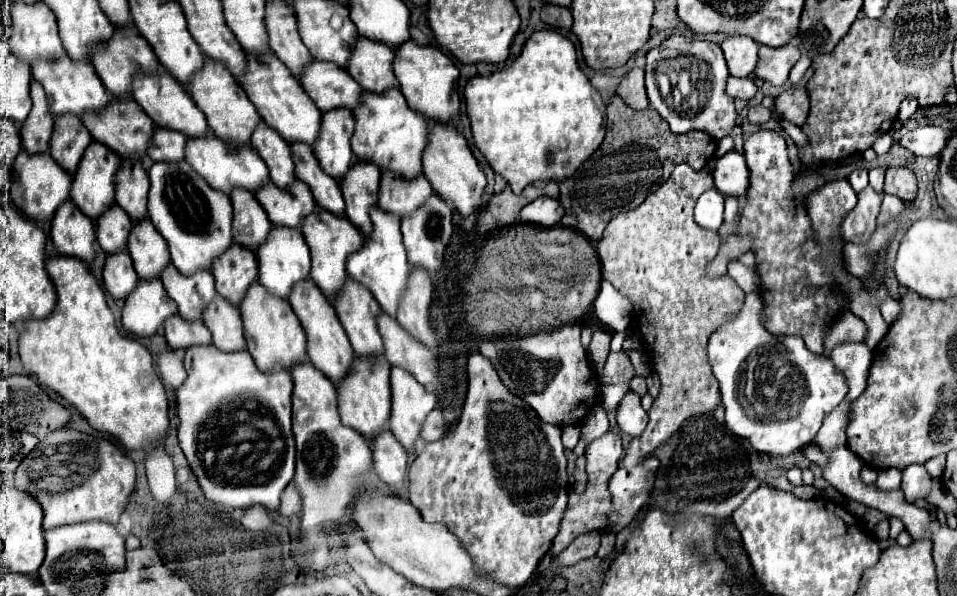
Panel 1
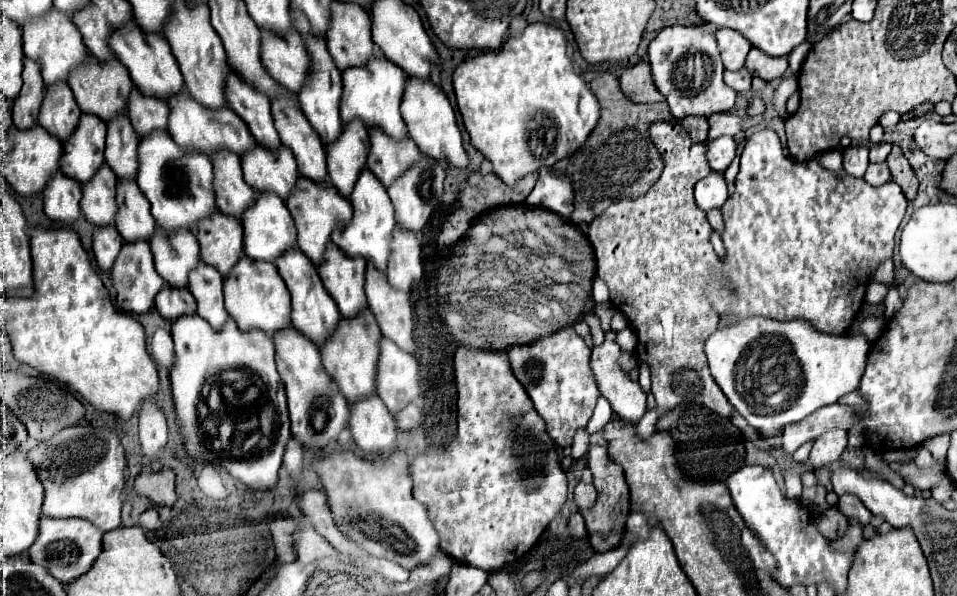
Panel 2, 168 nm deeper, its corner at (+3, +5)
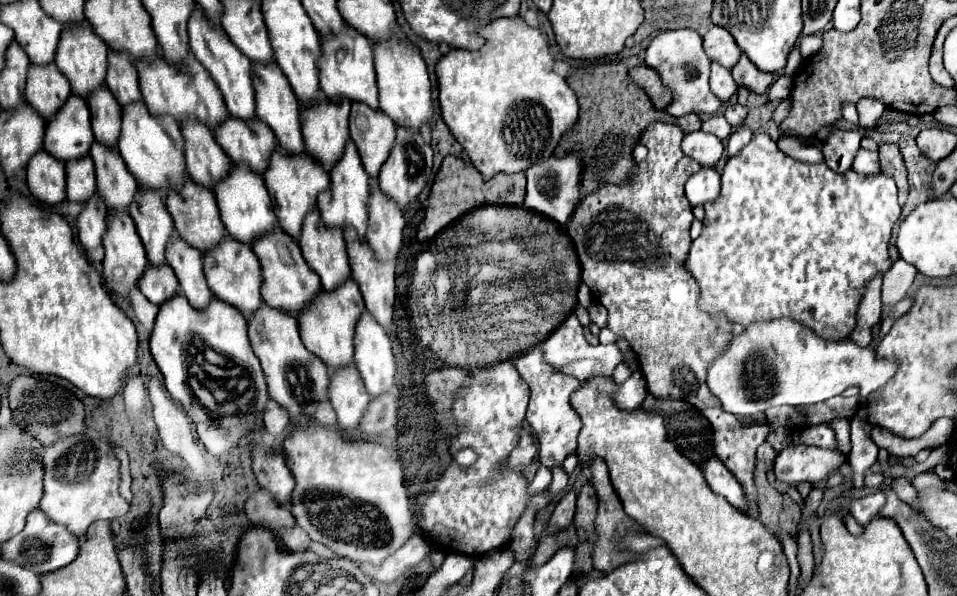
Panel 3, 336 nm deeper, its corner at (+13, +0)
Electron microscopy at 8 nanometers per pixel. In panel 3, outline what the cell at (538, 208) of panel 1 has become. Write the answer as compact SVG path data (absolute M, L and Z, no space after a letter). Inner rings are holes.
M550 157L548 161L536 161L536 165L526 169L528 177L528 193L524 199L524 207L538 211L550 219L554 219L560 225L566 225L570 215L574 213L580 197L580 161L576 157ZM548 179L548 181L542 181ZM548 183L554 183L554 187L548 187Z

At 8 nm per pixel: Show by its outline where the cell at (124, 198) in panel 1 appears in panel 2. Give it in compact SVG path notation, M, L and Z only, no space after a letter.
M126 116L126 120L114 120L106 132L106 162L120 180L136 178L138 172L138 136Z

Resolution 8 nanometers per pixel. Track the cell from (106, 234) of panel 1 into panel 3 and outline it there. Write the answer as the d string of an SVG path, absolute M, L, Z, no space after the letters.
M92 157L88 161L76 161L76 165L68 165L66 169L66 197L68 201L76 201L80 205L88 203L96 193L96 175Z

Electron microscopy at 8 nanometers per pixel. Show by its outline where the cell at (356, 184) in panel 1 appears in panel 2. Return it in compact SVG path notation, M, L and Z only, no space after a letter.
M344 124L342 140L326 148L326 166L330 182L338 188L344 198L350 198L350 192L366 166L366 156L370 150L370 140L362 124Z

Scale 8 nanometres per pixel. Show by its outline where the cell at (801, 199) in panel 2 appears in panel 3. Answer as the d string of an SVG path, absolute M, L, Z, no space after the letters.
M756 133L752 141L734 157L728 159L724 173L722 173L722 191L716 201L704 205L706 217L704 217L704 227L700 237L692 243L690 255L686 259L686 269L688 273L696 279L700 287L700 311L708 315L724 315L730 323L740 323L740 325L750 325L756 321L772 321L780 317L788 317L794 321L800 321L802 325L808 325L810 329L816 329L822 337L848 337L852 329L856 327L856 311L860 305L860 299L864 295L866 283L878 273L886 273L890 269L890 257L888 257L888 239L894 223L900 217L900 205L896 199L896 185L890 177L884 177L882 173L872 175L872 177L860 177L856 171L848 171L844 175L834 173L828 165L818 163L818 165L804 165L800 161L794 161L792 157L784 155L782 151L774 151L778 145L766 135L766 133Z

